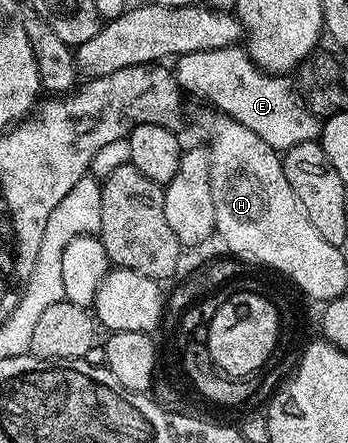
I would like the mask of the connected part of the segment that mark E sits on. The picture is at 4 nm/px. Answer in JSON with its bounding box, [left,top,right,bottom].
[174,45,321,152]

